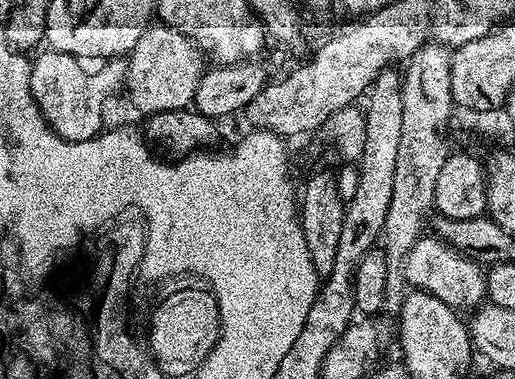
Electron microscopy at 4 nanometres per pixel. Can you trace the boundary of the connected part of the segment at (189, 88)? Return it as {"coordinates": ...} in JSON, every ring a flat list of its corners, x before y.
{"coordinates":[[149,25,145,33,141,33,137,45,133,45,126,56,125,95,139,110,140,116,150,117,166,111,181,111,194,104,194,95,205,67,199,63,183,63,183,46,185,40,181,33,177,33,177,29]]}

